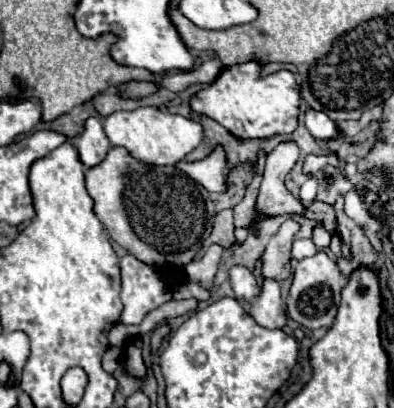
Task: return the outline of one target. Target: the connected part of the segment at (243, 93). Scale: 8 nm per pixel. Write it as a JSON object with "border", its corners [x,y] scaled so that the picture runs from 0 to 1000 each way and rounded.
{"border":[[[622,152],[571,167],[530,216],[505,221],[485,240],[485,265],[500,279],[541,289],[607,343],[627,338],[673,343],[708,328],[739,328],[754,314],[764,255],[764,225],[759,206],[749,201],[749,186],[734,172],[713,172],[662,191],[657,176],[662,176],[657,152]]]}

